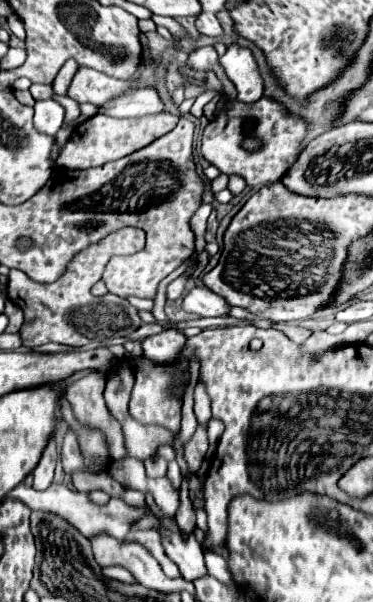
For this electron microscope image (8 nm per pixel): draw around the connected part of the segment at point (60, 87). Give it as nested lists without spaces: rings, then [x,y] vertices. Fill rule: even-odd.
[[[67,61],[67,63],[61,67],[61,71],[57,73],[57,77],[55,77],[55,81],[53,81],[53,91],[55,91],[57,95],[67,95],[75,71],[77,71],[77,63],[75,63],[75,61]]]

